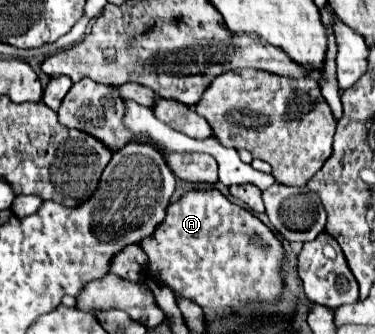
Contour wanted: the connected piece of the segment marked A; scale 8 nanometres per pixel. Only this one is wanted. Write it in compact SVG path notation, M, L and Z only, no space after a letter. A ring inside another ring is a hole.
M216 187L190 189L178 201L170 203L164 221L156 225L150 237L140 241L140 247L148 257L144 277L170 289L174 297L186 297L194 301L202 309L238 309L238 305L246 305L250 301L274 305L284 295L282 273L286 265L286 251L282 241L256 215L232 203Z

